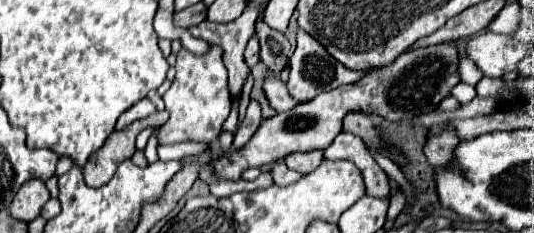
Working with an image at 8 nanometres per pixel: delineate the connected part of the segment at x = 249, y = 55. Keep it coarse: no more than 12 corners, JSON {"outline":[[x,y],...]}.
{"outline":[[252,37],[244,51],[244,61],[254,67],[260,61],[258,39]]}

